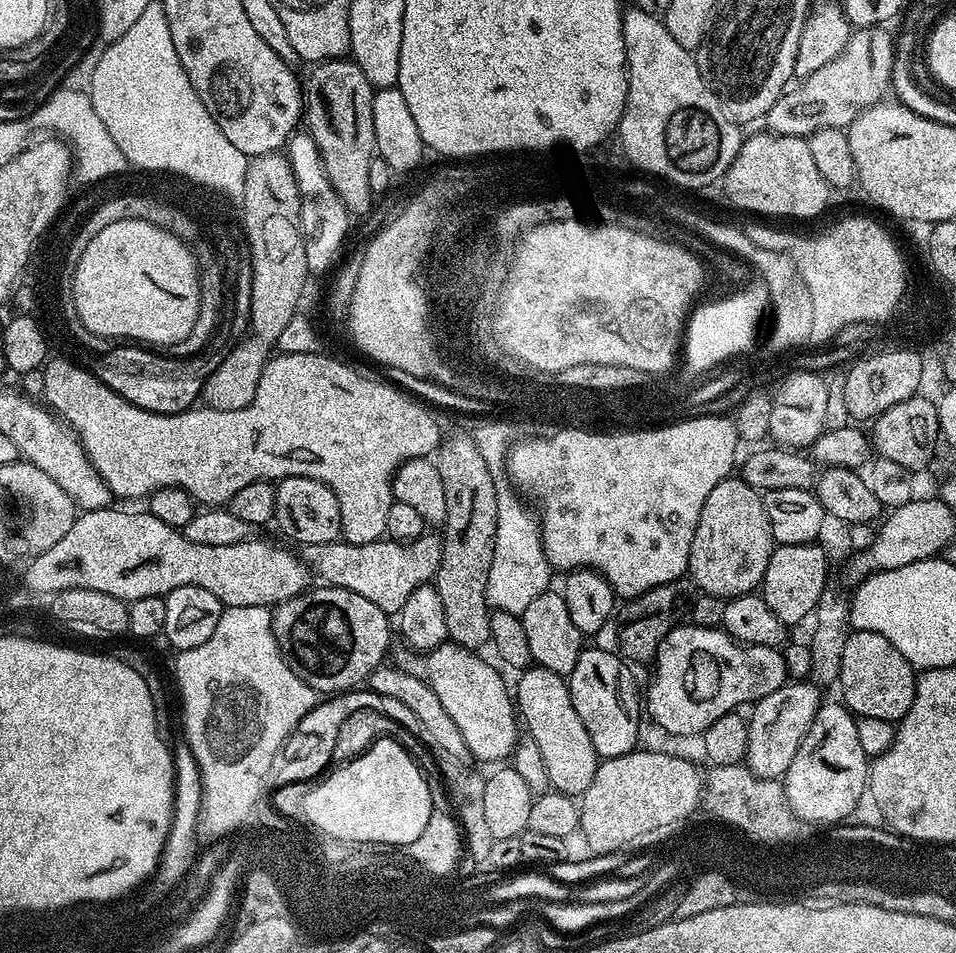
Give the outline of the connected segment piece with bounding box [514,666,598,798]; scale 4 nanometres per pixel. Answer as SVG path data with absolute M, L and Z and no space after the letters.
M529 666L519 673L520 681L514 684L514 703L519 719L528 727L527 735L538 746L542 762L546 762L548 783L553 789L573 798L583 796L586 786L594 782L598 757L574 702L570 702L565 677L539 666Z

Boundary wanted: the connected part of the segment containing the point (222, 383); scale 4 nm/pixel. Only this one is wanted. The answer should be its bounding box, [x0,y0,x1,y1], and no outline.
[203,153,310,410]

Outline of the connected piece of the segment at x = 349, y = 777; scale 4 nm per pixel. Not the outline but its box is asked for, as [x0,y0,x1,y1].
[304,738,434,845]

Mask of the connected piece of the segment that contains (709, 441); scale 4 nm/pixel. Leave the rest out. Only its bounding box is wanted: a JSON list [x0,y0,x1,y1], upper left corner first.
[507,415,738,598]

